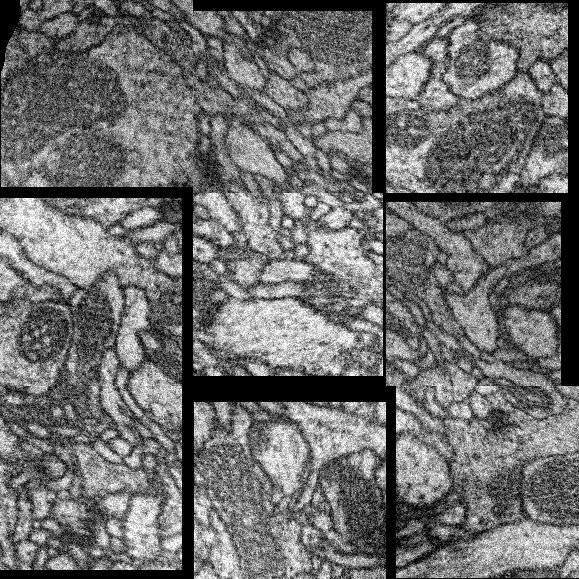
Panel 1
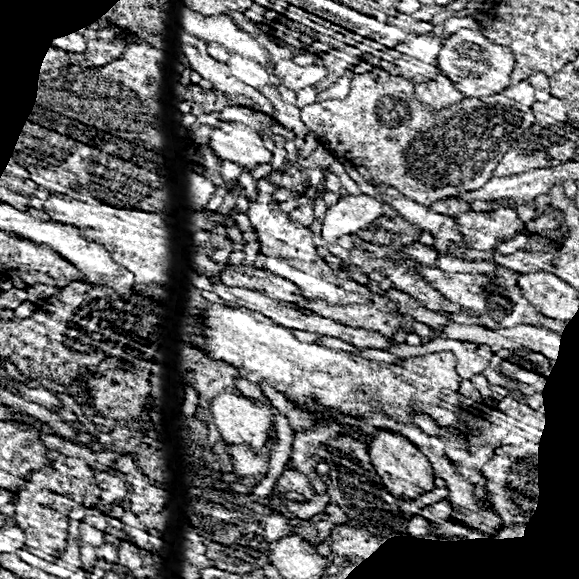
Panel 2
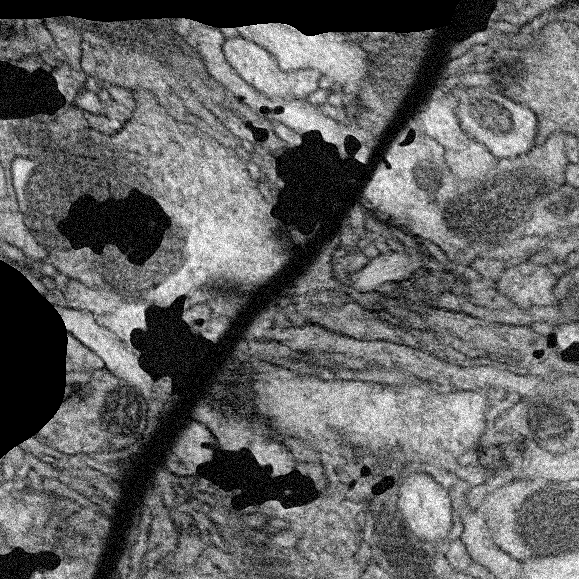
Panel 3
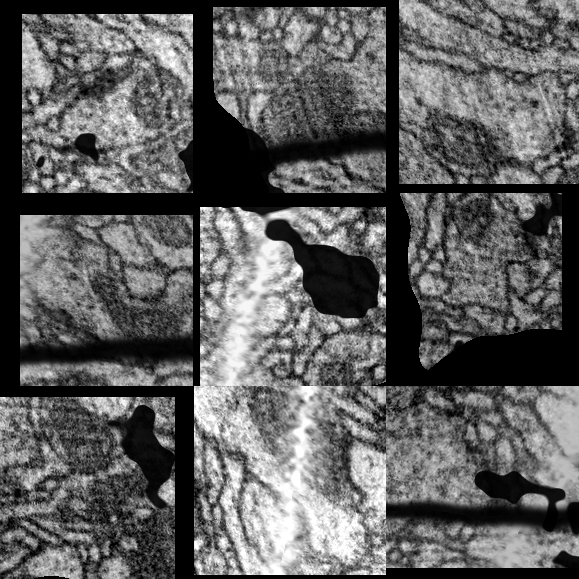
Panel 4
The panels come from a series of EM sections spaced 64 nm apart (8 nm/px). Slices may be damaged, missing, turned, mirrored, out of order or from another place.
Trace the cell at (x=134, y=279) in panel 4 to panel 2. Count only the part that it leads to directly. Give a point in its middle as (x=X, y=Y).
(x=438, y=94)

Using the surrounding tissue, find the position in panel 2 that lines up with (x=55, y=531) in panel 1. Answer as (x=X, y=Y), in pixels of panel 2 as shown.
(x=103, y=559)

